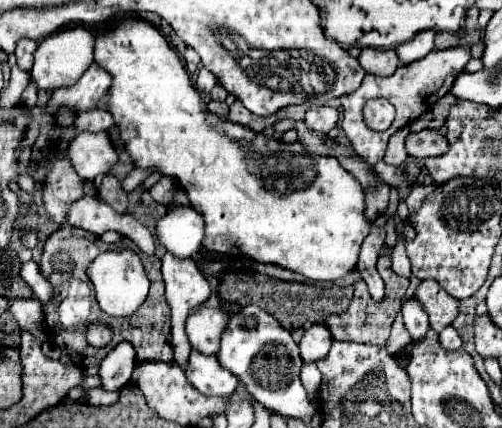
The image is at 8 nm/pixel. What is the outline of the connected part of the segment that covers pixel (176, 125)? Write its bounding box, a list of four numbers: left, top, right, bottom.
[94,17,370,281]

